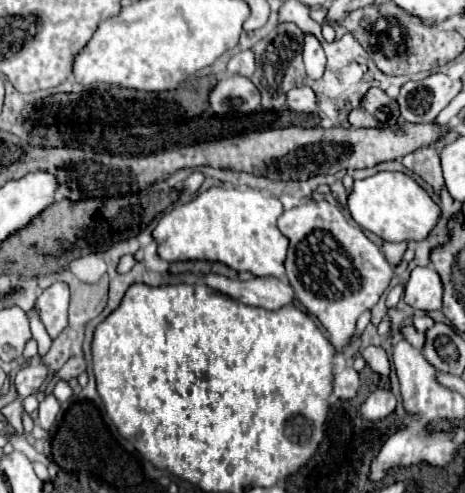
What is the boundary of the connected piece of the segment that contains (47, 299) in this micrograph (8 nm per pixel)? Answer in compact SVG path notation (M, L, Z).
M53 282L37 300L35 308L51 338L67 326L67 306L69 306L69 286L65 282Z

